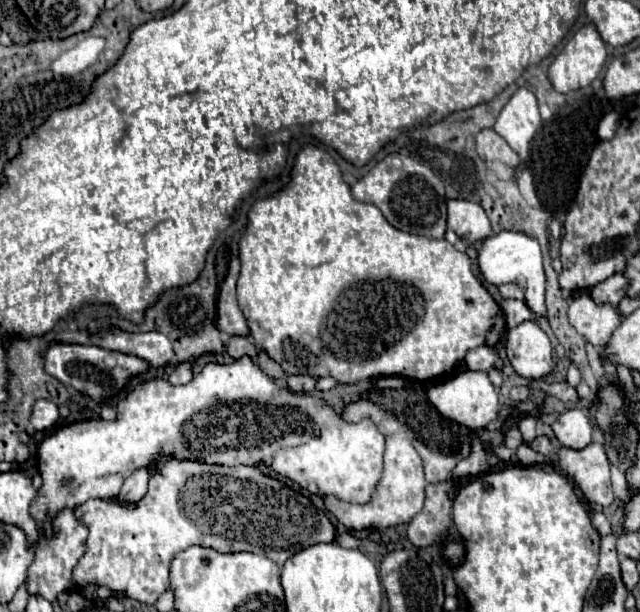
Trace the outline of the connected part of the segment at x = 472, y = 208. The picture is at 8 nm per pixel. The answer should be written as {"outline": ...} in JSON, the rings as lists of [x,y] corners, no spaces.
{"outline":[[[448,200],[448,228],[470,244],[494,234],[482,206],[470,200]]]}

